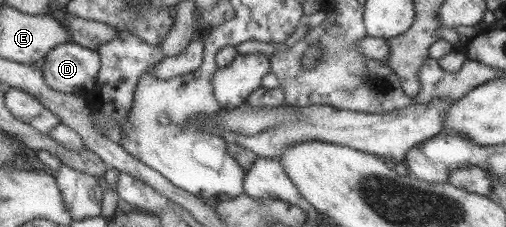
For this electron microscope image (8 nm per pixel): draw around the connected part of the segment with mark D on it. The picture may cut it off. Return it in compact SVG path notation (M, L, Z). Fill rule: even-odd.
M67 41L49 51L42 73L49 87L86 97L97 84L99 70L101 55L98 49Z

